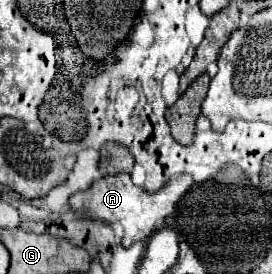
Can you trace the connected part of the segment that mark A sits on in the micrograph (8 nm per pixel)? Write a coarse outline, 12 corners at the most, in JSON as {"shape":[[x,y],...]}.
{"shape":[[130,174],[104,176],[70,198],[88,218],[120,222],[122,246],[148,240],[194,184],[150,194]]}

